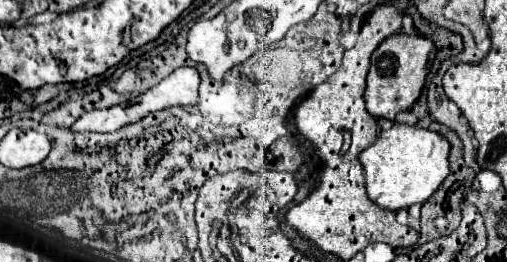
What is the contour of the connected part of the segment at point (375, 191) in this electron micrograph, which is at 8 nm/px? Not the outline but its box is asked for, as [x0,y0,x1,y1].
[360,123,450,211]

